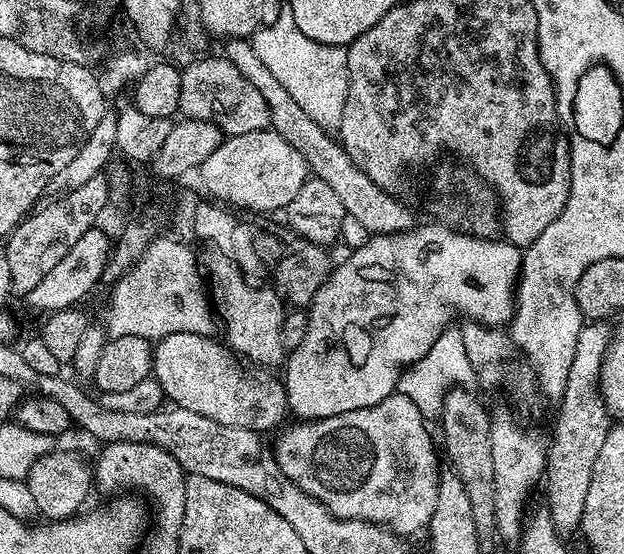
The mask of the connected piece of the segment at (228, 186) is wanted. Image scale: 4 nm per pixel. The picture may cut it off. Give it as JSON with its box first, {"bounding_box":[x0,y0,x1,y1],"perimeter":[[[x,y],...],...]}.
{"bounding_box":[199,129,311,212],"perimeter":[[[266,129],[222,138],[219,149],[215,149],[215,153],[211,153],[207,161],[203,161],[203,165],[199,168],[200,175],[202,185],[214,195],[212,198],[230,208],[246,207],[249,211],[280,212],[291,201],[295,201],[299,189],[303,189],[305,180],[310,178],[311,174],[302,154],[294,146],[287,145],[287,142],[283,141],[277,132]]]}

